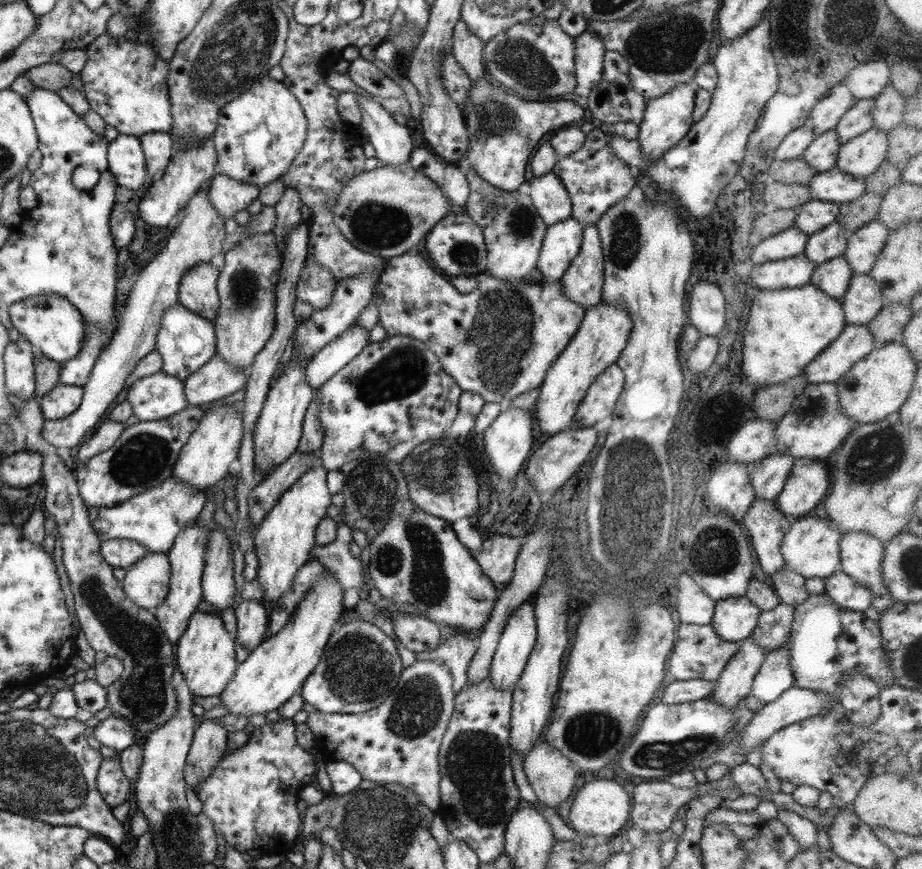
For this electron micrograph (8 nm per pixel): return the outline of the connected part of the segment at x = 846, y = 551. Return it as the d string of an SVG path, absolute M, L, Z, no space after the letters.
M865 532L843 534L839 542L840 571L865 586L873 597L879 598L887 594L879 571L884 545L872 535Z

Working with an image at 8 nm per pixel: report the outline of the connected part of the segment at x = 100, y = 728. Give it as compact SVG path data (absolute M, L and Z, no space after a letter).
M115 716L99 721L90 732L99 744L118 753L133 745L133 727Z

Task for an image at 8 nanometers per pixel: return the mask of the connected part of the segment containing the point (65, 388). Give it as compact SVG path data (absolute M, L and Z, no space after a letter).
M58 382L37 402L44 421L55 421L72 414L80 406L81 398L82 387Z

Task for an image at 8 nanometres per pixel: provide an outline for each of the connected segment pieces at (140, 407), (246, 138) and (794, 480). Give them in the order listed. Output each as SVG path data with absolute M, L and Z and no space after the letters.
M161 371L135 380L135 382L123 391L123 398L130 404L132 414L139 422L168 418L188 407L184 394L183 381Z
M269 77L251 85L249 89L221 107L218 114L217 128L211 140L216 152L215 173L255 185L258 189L277 180L289 167L295 155L301 150L306 137L306 118L295 95L281 81Z
M803 458L795 460L783 489L774 499L775 506L790 521L811 513L830 486L829 470Z

